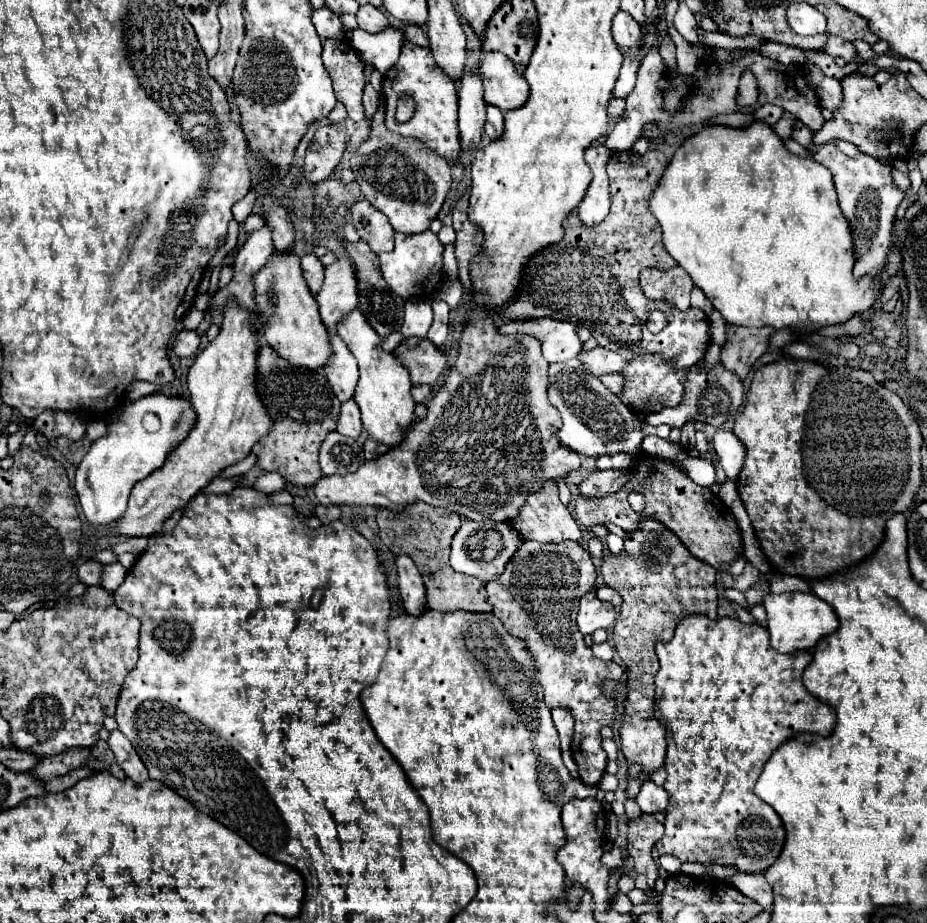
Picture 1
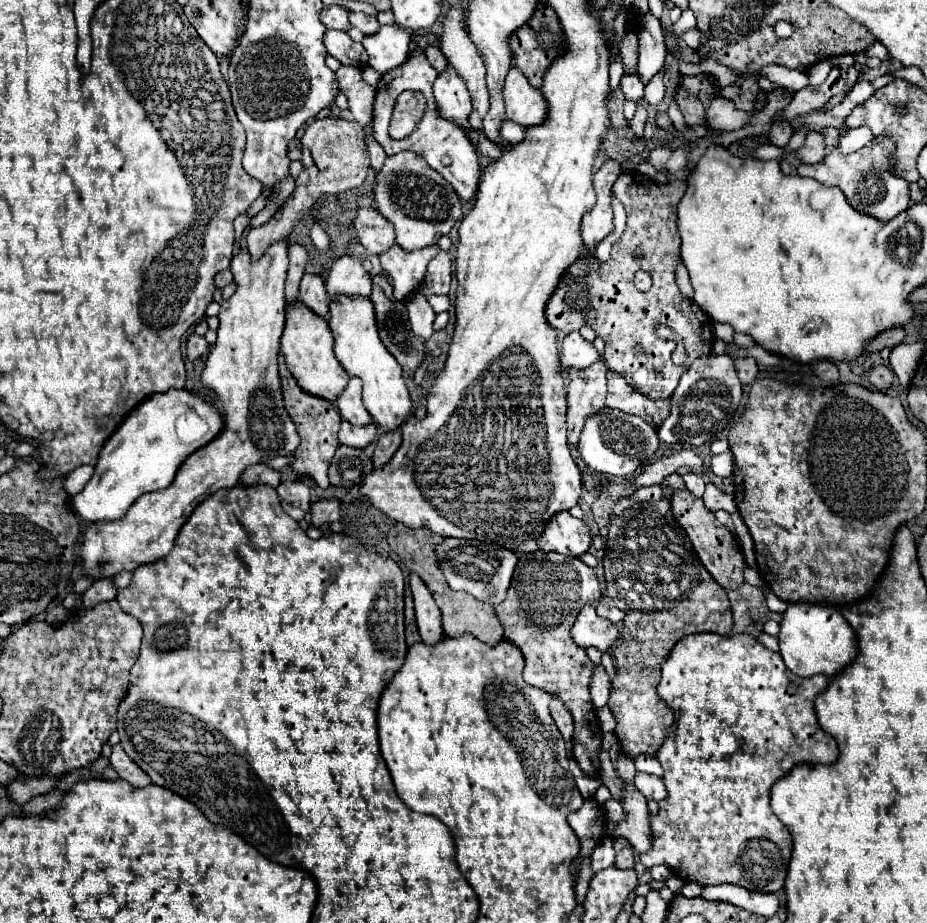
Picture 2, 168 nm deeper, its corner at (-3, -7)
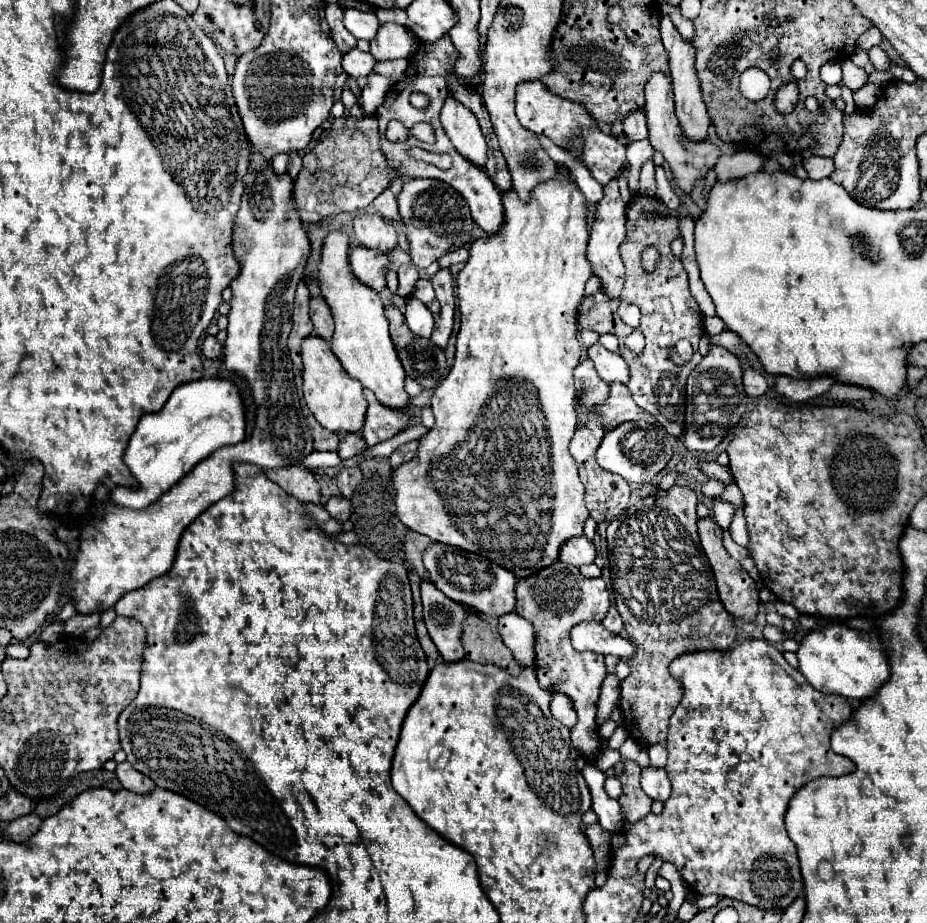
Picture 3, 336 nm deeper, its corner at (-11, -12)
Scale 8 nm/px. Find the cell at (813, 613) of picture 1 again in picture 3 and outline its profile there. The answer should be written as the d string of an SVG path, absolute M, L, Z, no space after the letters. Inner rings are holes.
M819 622L817 628L809 630L799 642L799 670L807 678L807 682L823 694L829 692L841 694L849 700L863 700L867 698L867 694L873 694L887 680L889 674L887 656L875 644L879 642L873 640L869 634L849 628L845 622Z

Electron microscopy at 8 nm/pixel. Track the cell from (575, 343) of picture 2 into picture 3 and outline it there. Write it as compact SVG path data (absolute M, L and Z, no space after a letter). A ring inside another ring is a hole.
M597 342L597 344L593 344L593 346L587 348L587 358L595 364L597 374L599 374L605 382L609 382L609 384L613 384L613 382L623 382L623 384L627 384L627 380L629 380L629 370L627 370L627 364L623 362L623 358L621 358L619 354L613 354L613 352L605 350L605 348Z

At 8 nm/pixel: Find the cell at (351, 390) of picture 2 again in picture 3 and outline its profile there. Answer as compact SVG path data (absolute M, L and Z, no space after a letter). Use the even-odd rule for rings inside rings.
M367 388L363 390L363 394L367 400L367 414L365 414L365 424L361 428L361 434L369 448L383 440L393 438L397 432L401 432L409 424L409 412L399 414L397 410L381 406L375 394Z

